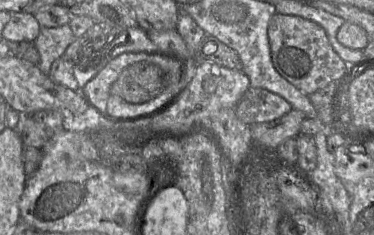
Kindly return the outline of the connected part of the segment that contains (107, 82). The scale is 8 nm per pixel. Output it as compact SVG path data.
M128 52L122 53L107 62L97 75L93 77L83 88L83 95L89 102L90 106L97 108L102 113L105 113L116 120L129 120L148 115L148 113L142 114L141 116L137 116L137 113L108 113L108 101L110 91L112 90L112 84L114 83L114 79L118 73L118 68L128 63L139 65L140 60L150 59L152 58L152 55L161 55L161 53Z

